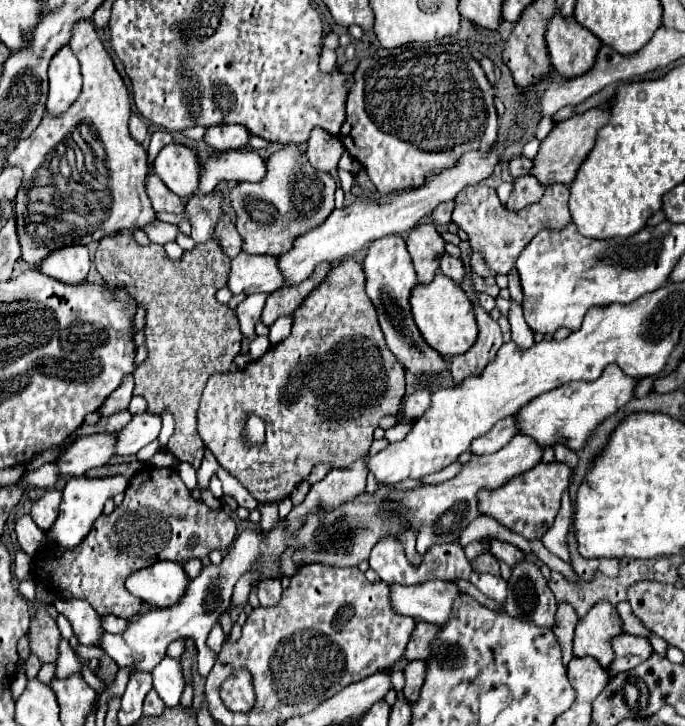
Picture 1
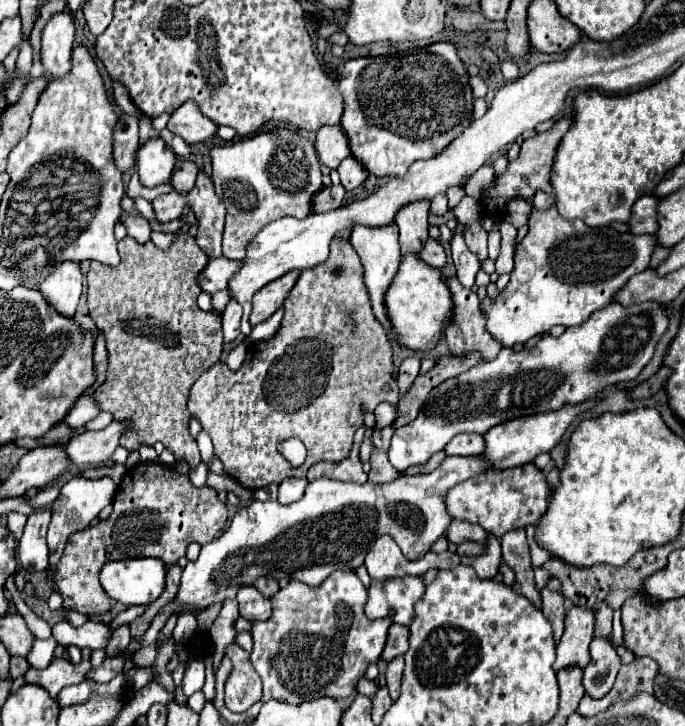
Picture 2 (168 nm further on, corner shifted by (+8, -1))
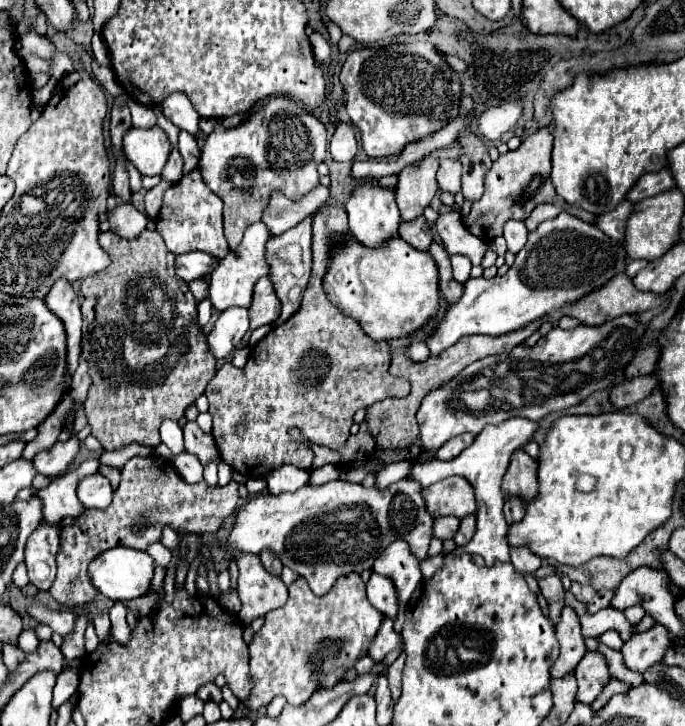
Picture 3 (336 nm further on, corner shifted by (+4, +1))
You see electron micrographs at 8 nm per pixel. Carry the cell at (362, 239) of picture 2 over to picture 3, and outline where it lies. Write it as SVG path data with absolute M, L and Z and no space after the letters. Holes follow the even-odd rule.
M363 185L357 187L351 195L351 199L345 203L347 215L349 215L349 229L353 237L371 249L383 247L389 239L399 235L399 225L401 225L401 215L395 203L393 189L383 189L379 185Z

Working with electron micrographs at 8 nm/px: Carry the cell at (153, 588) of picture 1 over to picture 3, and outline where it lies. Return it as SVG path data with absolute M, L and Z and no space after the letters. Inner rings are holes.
M115 547L101 553L89 567L89 575L97 591L101 591L105 597L113 601L123 601L123 603L147 595L147 591L151 589L153 571L155 571L155 561L145 551L135 551L127 547Z

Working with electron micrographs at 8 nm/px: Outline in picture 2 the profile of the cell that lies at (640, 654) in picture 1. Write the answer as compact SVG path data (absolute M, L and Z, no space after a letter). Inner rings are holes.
M607 639L591 641L591 663L583 669L585 693L593 699L601 699L613 687L615 675L621 667L621 659Z

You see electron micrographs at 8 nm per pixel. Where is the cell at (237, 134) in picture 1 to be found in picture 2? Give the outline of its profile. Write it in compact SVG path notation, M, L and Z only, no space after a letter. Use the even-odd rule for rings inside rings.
M185 101L179 109L175 109L175 113L171 113L169 119L169 129L183 137L189 145L195 143L203 143L209 137L213 137L217 133L217 125L213 121L209 121L195 105L195 101Z

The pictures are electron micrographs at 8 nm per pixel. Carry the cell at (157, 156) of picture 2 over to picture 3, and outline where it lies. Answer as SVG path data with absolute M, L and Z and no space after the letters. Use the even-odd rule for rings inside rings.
M133 127L123 139L123 151L141 175L161 175L171 153L171 143L159 127Z

